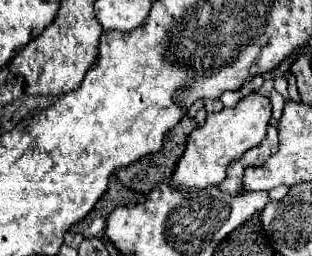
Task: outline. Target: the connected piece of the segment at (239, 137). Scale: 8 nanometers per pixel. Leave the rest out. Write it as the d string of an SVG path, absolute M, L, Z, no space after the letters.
M251 92L249 96L241 98L233 108L223 108L221 112L207 114L205 124L189 136L187 148L179 158L171 182L195 188L217 186L225 180L225 170L233 160L239 160L239 156L243 156L249 148L261 144L261 140L267 136L269 120L271 100L269 96L263 96L259 92Z

